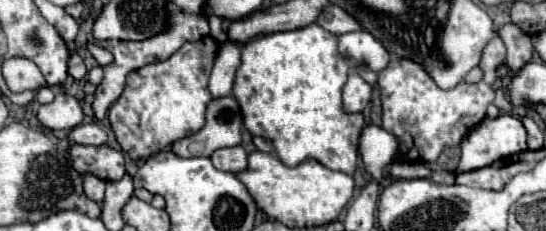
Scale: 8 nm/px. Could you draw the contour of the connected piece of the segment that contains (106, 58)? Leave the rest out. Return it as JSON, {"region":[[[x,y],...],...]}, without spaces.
{"region":[[[90,44],[88,46],[92,56],[96,58],[101,67],[111,64],[114,61],[113,55],[110,49],[102,48],[96,44]]]}

